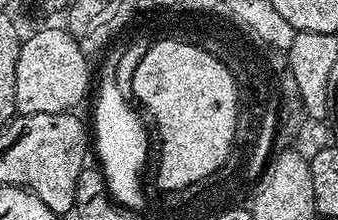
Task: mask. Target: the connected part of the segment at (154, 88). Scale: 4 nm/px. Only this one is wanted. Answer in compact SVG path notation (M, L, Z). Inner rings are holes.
M155 40L148 51L144 52L136 68L129 83L129 92L136 101L139 99L147 107L159 131L159 169L153 173L155 180L166 188L178 187L190 180L199 179L199 176L206 175L215 164L219 164L223 153L227 151L235 116L234 88L230 76L219 67L219 62L215 63L210 56L193 48L181 44L160 44Z

